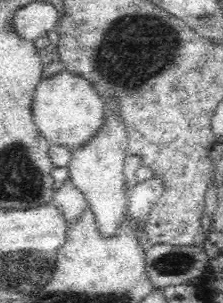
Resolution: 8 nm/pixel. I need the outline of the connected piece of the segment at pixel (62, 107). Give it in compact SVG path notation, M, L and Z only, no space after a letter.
M66 69L56 72L48 78L42 77L34 90L34 96L32 96L31 115L42 136L45 136L50 144L68 146L70 150L81 145L87 138L91 137L91 134L94 134L102 122L102 111L102 97L94 89L93 83L82 75Z

